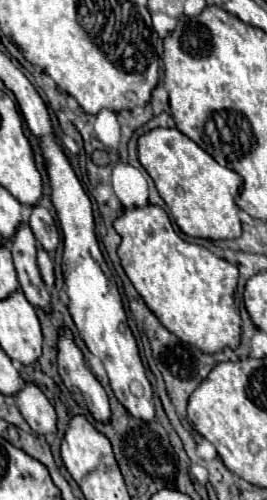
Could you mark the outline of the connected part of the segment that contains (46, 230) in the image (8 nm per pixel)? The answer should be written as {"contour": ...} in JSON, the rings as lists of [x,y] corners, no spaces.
{"contour":[[[41,204],[33,208],[31,218],[29,218],[29,228],[33,230],[37,242],[41,244],[41,248],[45,252],[55,252],[59,246],[59,232],[57,232],[57,224],[53,220],[53,216],[49,214],[47,208],[43,208]]]}

